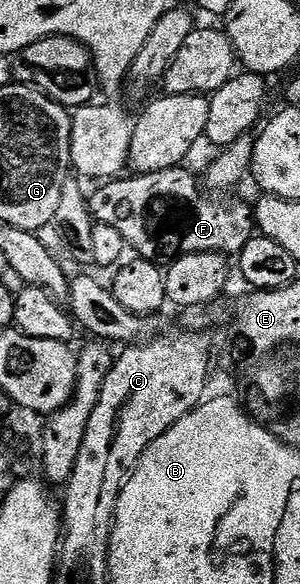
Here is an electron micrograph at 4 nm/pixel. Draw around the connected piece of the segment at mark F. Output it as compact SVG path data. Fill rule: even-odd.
M180 165L178 167L170 167L169 169L161 169L157 173L145 173L140 175L138 173L128 174L126 177L116 177L110 181L104 182L95 192L90 192L89 206L91 208L91 217L97 223L104 223L105 225L113 225L117 229L117 233L121 233L121 237L125 237L128 248L138 258L150 259L152 261L162 260L162 255L167 258L167 261L174 261L182 255L189 254L221 254L226 257L238 256L241 249L245 249L245 245L250 239L254 239L257 234L255 226L255 208L249 202L246 203L243 199L227 199L231 197L220 197L215 193L208 193L205 190L204 184L195 180L195 175L191 171L186 171L186 166Z

